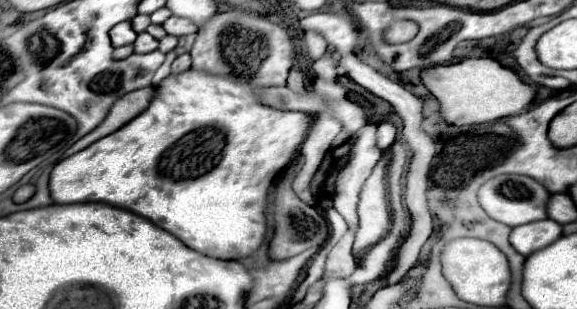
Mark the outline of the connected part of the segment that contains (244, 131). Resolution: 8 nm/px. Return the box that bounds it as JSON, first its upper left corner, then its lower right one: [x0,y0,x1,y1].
[50,70,312,260]

